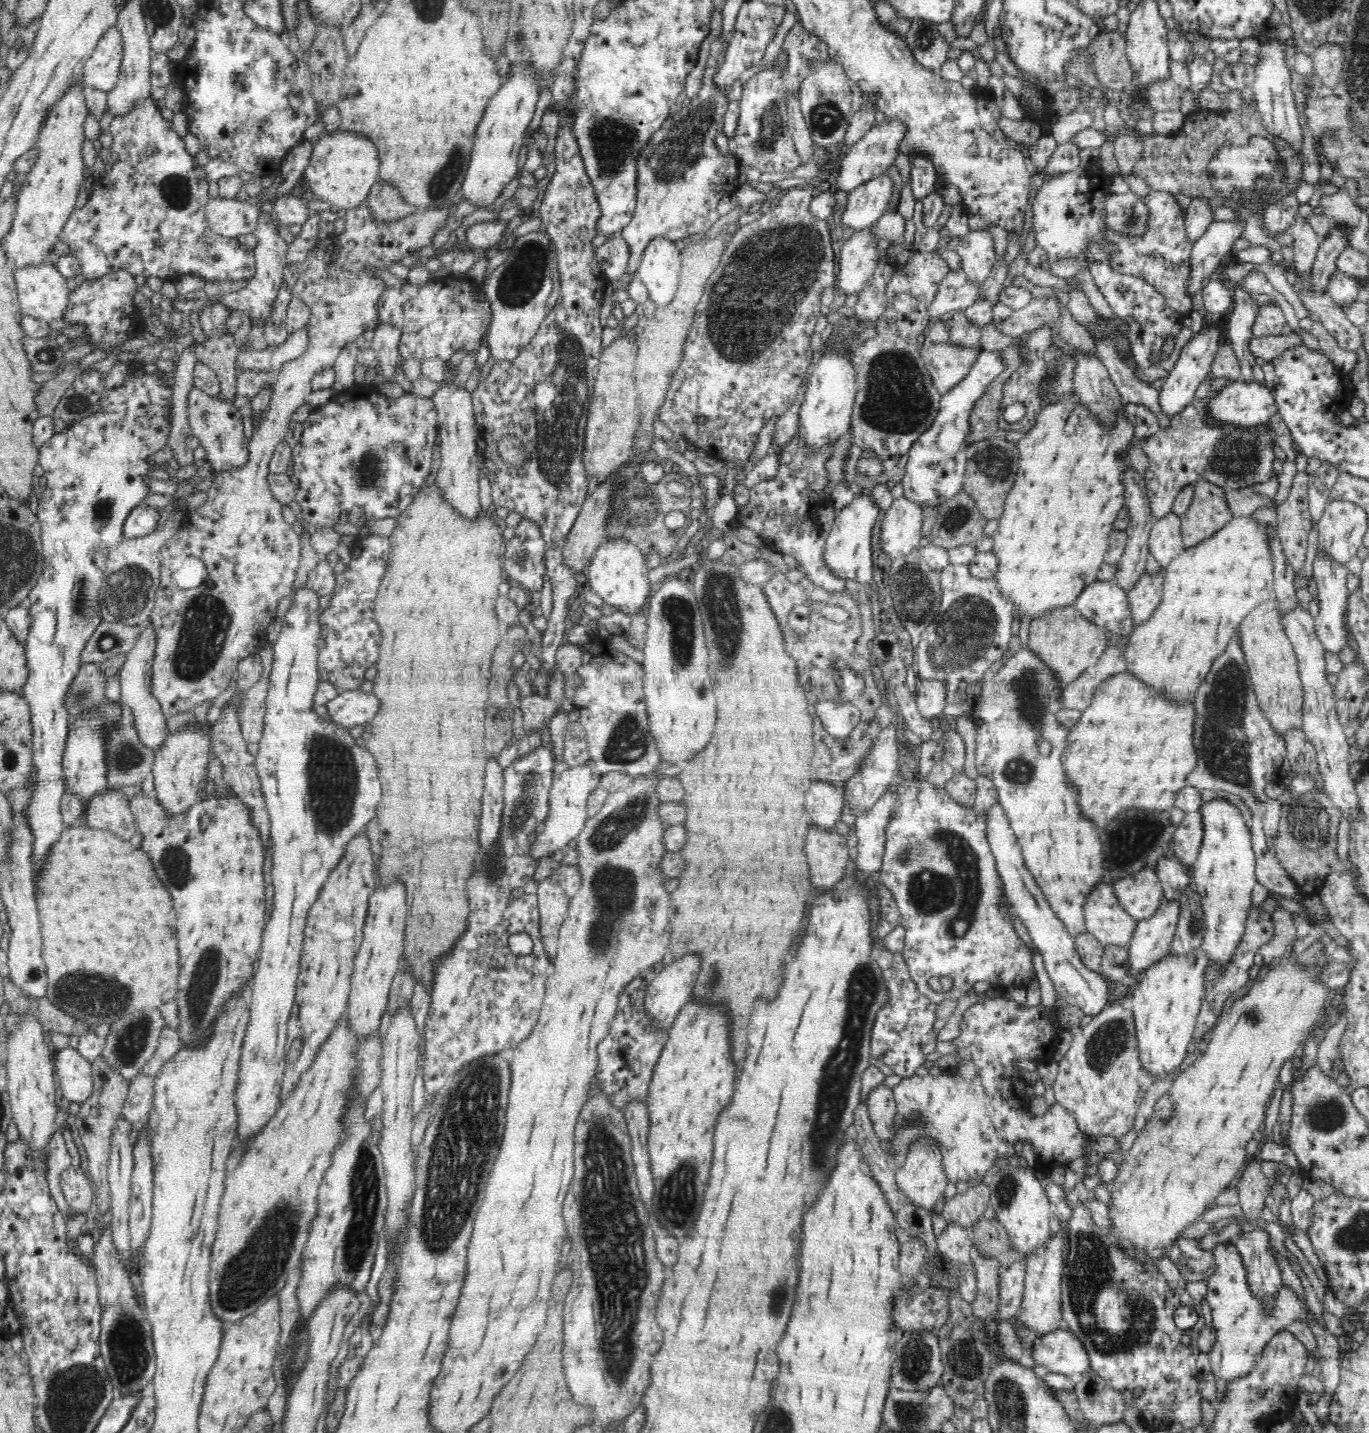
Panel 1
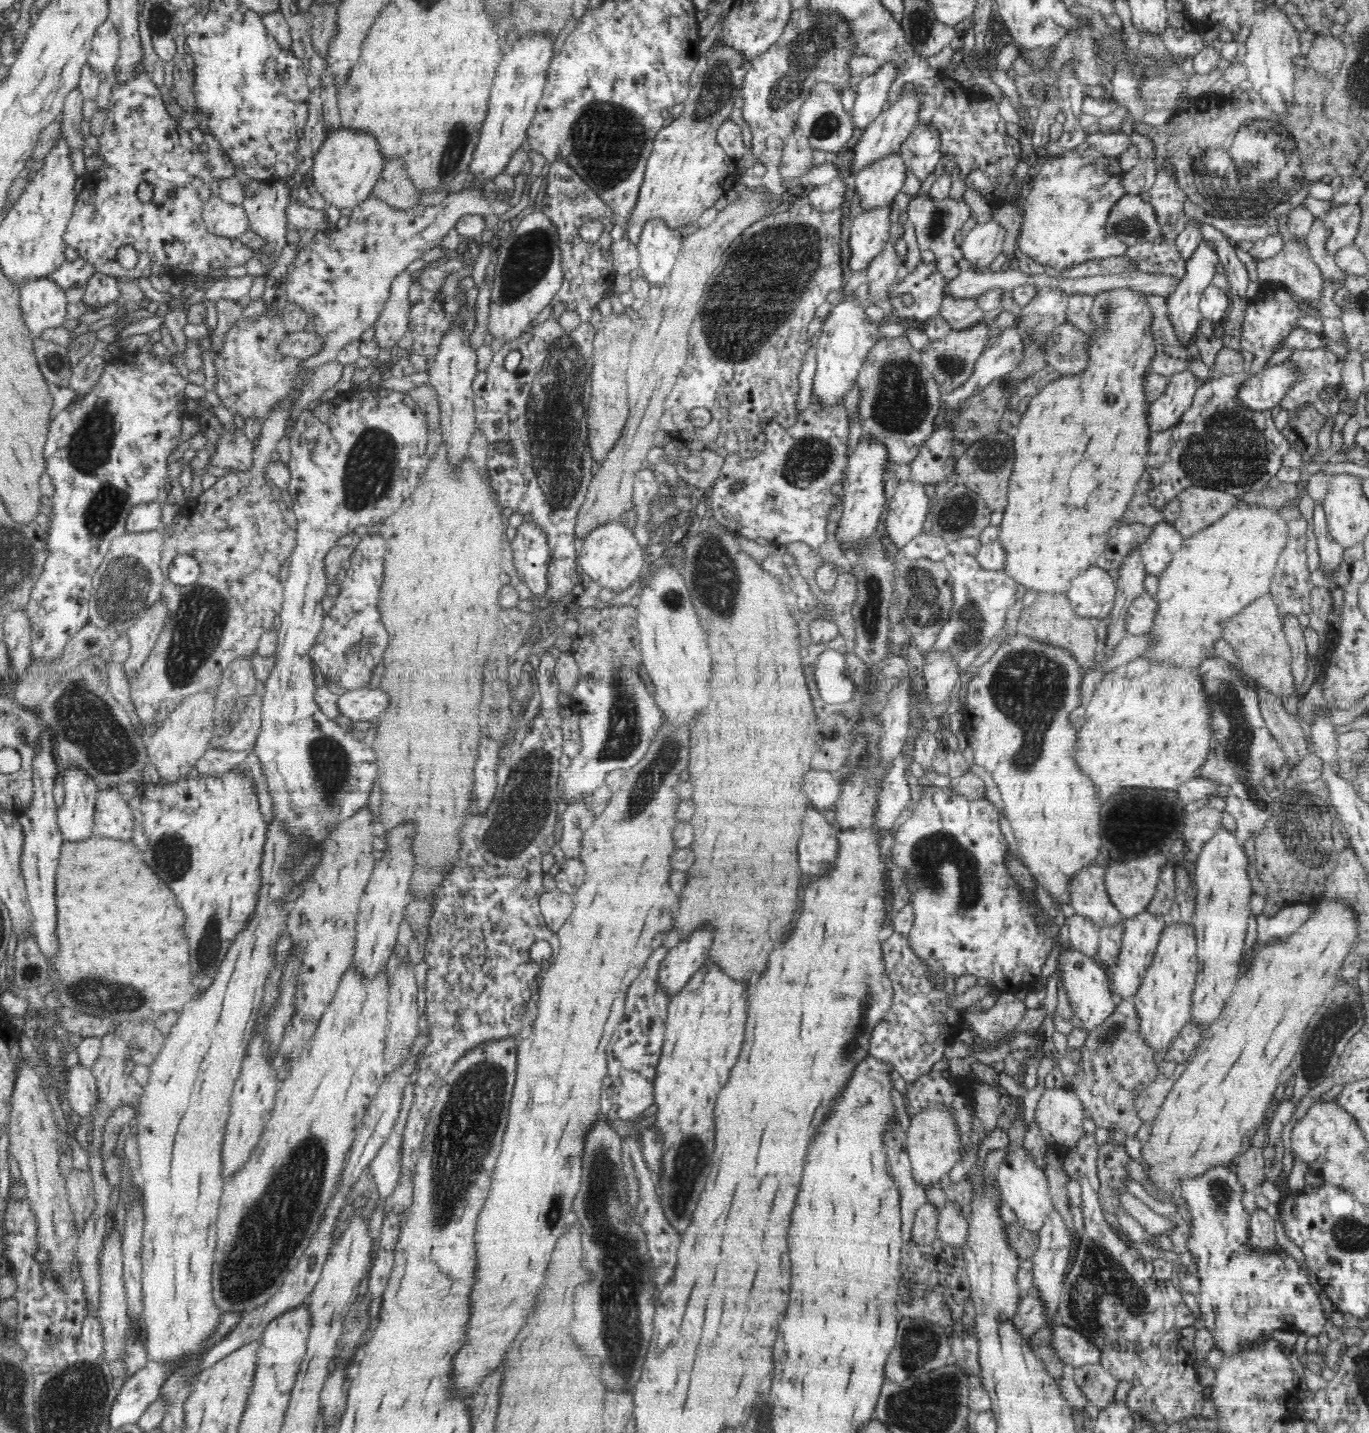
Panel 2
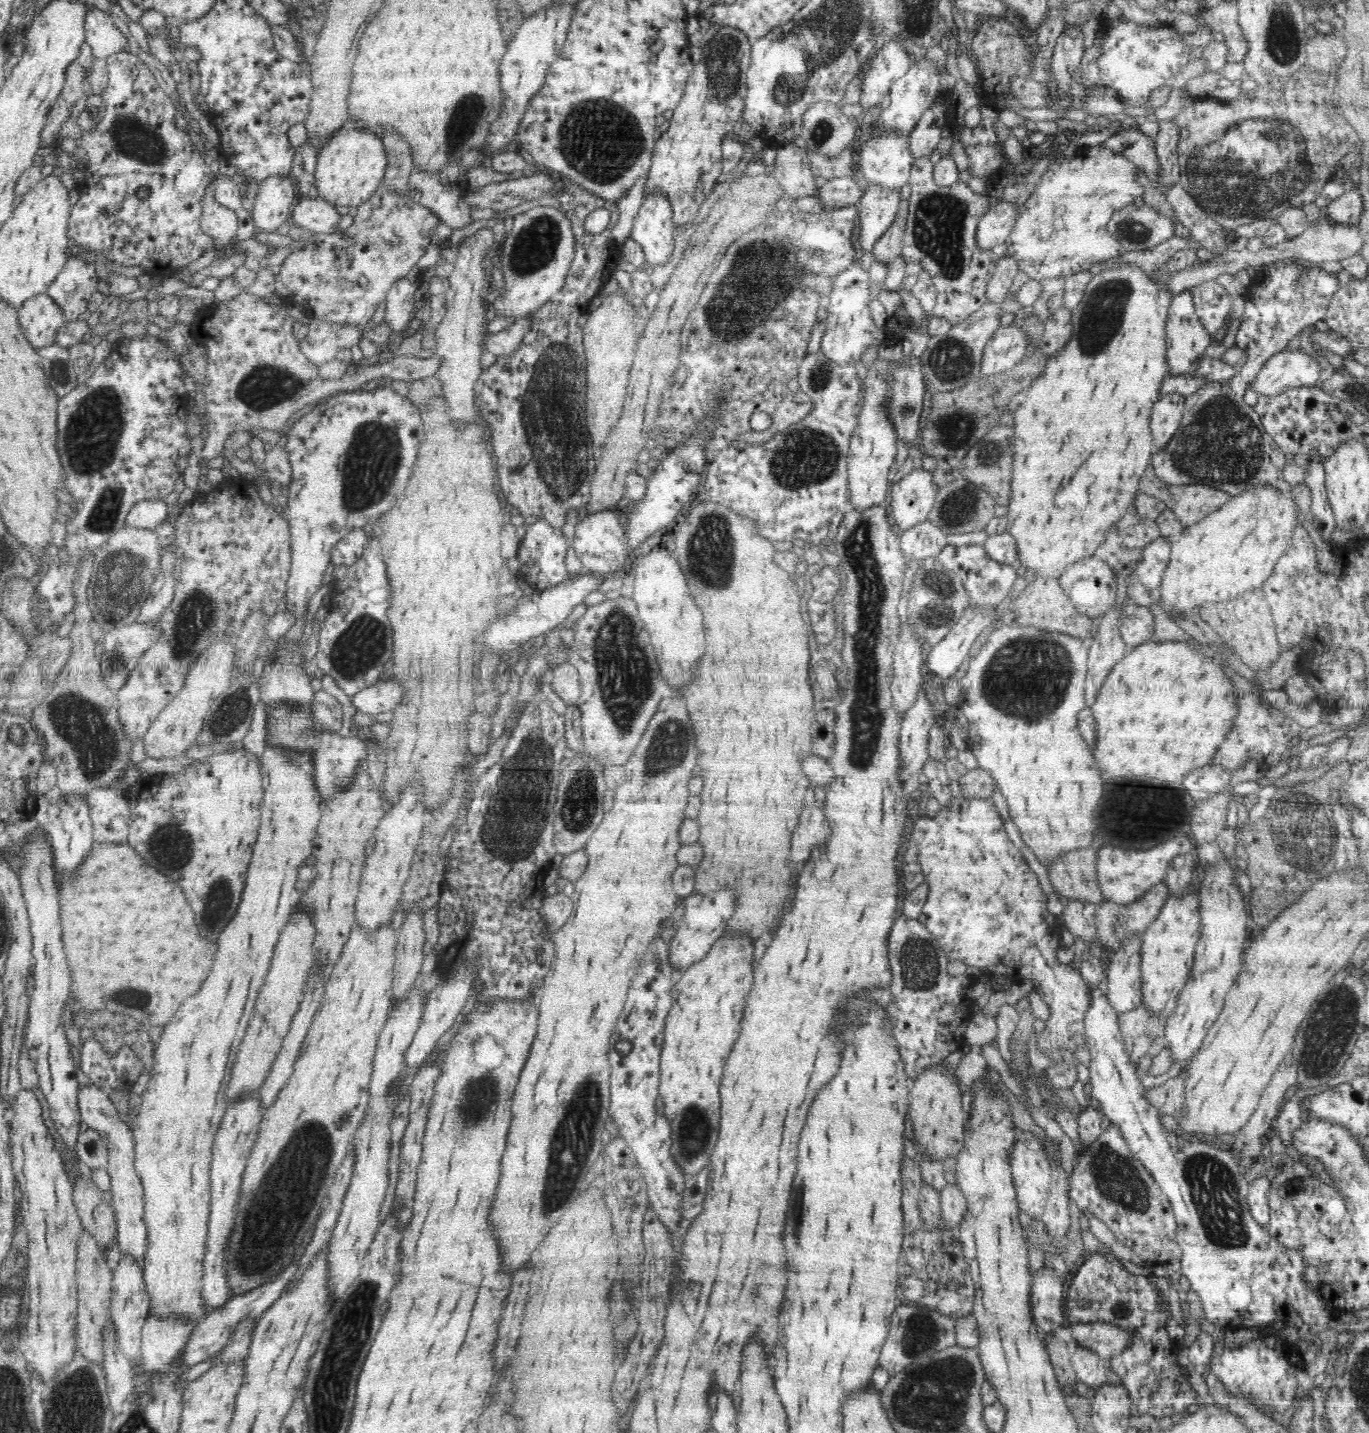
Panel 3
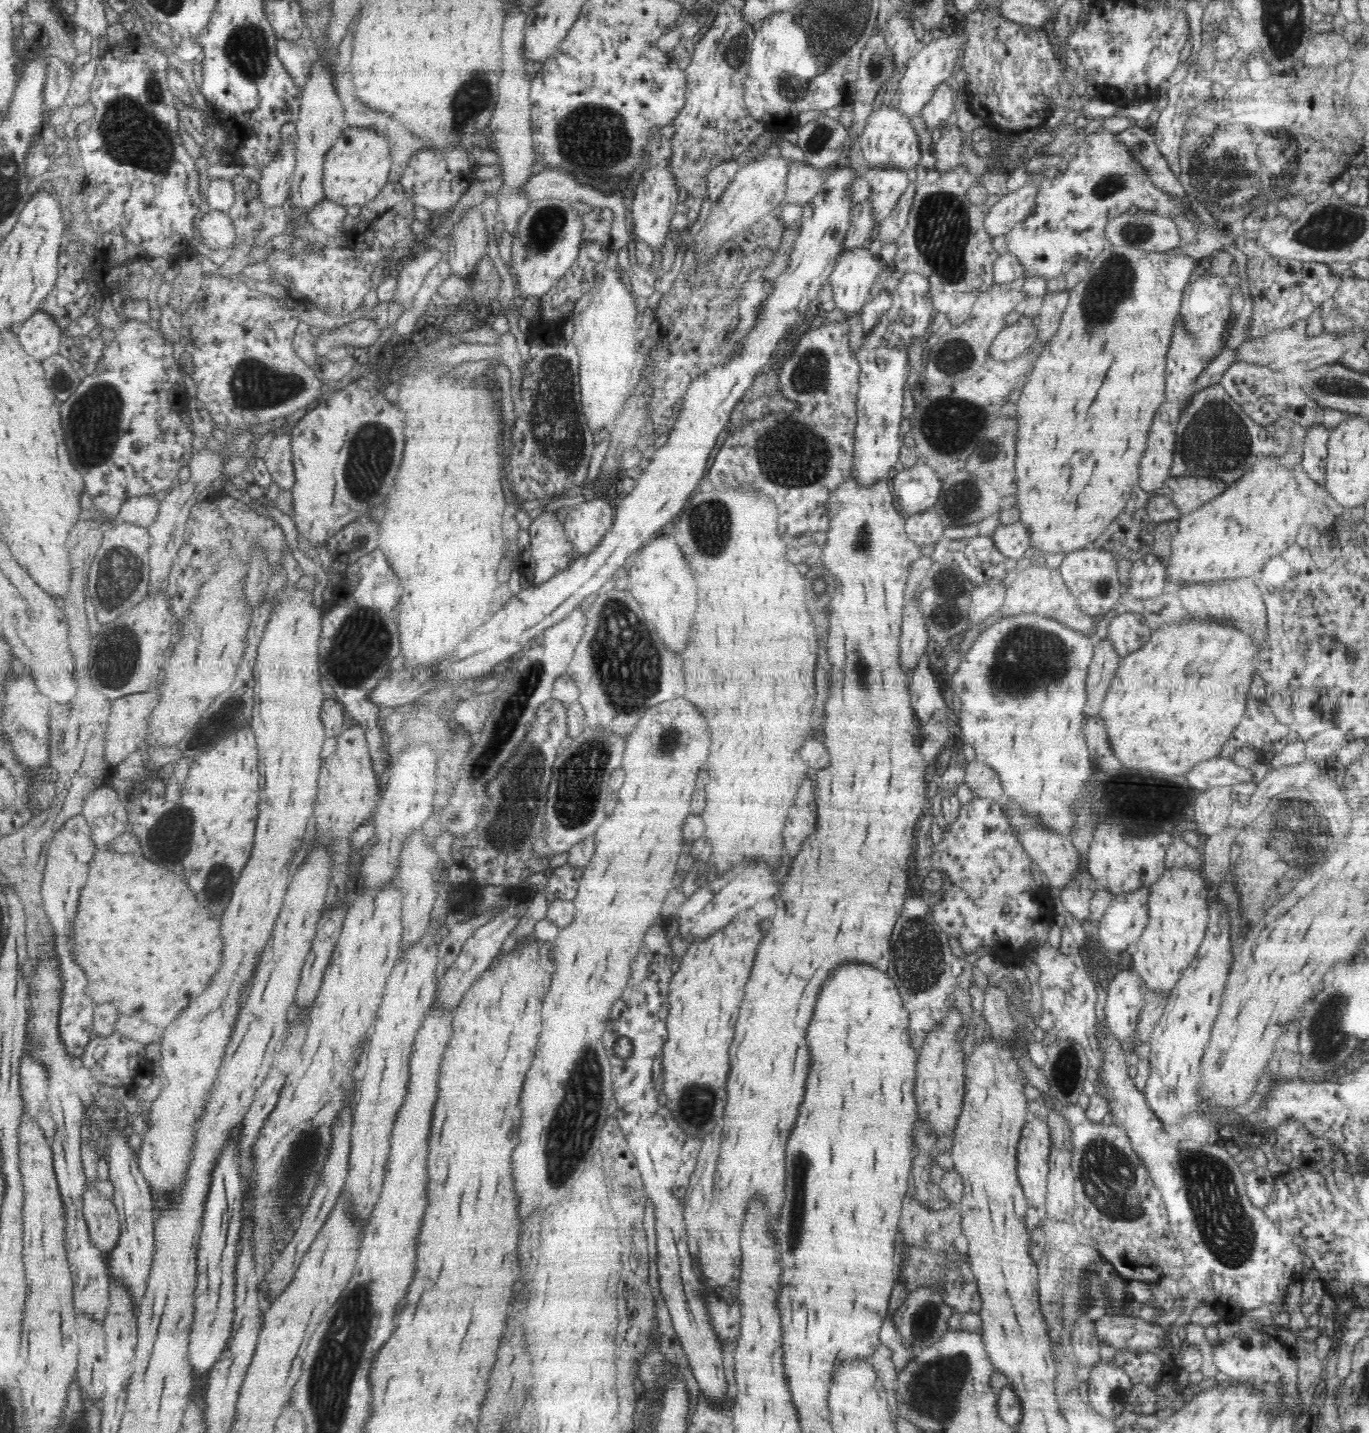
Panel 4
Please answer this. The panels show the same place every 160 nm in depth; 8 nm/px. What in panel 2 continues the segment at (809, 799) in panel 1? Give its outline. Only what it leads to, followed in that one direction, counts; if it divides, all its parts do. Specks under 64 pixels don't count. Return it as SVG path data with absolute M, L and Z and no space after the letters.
M810 770L804 776L804 790L818 810L832 809L841 793L839 775L827 770Z

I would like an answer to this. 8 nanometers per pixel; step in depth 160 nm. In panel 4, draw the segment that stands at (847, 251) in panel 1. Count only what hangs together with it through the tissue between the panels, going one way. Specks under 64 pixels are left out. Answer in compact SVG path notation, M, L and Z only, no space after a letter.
M865 167L862 175L870 183L871 196L868 200L876 222L886 220L894 211L898 200L909 183L909 172L896 167Z

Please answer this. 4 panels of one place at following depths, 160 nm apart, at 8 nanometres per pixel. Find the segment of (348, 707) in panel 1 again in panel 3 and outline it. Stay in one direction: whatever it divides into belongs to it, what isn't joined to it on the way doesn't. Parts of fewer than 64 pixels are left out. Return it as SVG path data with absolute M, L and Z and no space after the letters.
M376 682L370 688L366 688L351 697L351 703L355 706L355 712L373 716L376 720L384 720L384 712L392 710L402 698L402 686L398 682Z

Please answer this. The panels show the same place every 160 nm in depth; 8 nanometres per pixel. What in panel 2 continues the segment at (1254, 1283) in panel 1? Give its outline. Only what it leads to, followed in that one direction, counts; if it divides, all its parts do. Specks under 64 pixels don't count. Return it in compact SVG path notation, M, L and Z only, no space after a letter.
M1255 1209L1248 1220L1248 1243L1258 1251L1269 1253L1278 1247L1274 1233L1274 1219L1268 1215L1266 1209Z

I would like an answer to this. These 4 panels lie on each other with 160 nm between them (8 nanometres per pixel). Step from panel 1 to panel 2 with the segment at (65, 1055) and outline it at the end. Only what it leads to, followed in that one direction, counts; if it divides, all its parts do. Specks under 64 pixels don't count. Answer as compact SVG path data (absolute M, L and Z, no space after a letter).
M80 1064L68 1070L68 1076L66 1076L68 1089L65 1102L80 1117L87 1116L96 1108L99 1101L95 1076L91 1069Z

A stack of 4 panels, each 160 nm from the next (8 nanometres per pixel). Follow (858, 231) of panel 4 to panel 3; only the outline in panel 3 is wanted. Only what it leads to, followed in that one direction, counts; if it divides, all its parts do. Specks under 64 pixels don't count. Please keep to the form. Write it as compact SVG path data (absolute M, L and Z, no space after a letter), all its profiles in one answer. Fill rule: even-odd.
M854 205L814 214L806 211L796 214L778 212L774 216L768 216L762 224L735 240L734 266L732 266L732 248L725 251L724 262L719 263L718 270L730 270L730 274L718 286L714 284L706 286L704 296L710 296L708 308L702 308L698 304L696 310L689 314L683 326L684 330L681 330L680 370L675 370L672 378L672 382L676 380L680 388L664 390L658 414L658 426L664 430L666 436L672 436L674 440L682 442L692 433L697 433L694 430L703 425L698 422L704 422L706 420L704 414L712 412L712 416L716 416L716 428L714 434L710 432L712 440L706 440L704 448L704 456L710 462L731 442L744 441L756 444L766 442L792 423L802 420L810 412L811 398L799 387L797 376L799 364L808 354L811 332L817 322L816 312L820 303L806 304L806 300L802 300L802 292L798 292L798 286L806 286L810 292L812 284L812 291L821 289L824 293L826 285L834 281L839 272L846 270L854 262L856 250L852 245L852 234L856 228L856 218L859 218L859 210ZM724 384L732 384L732 394L726 400L726 404L716 406L714 396L716 392L720 392ZM756 411L767 412L771 416L773 423L770 428L756 431L750 427L750 418Z

